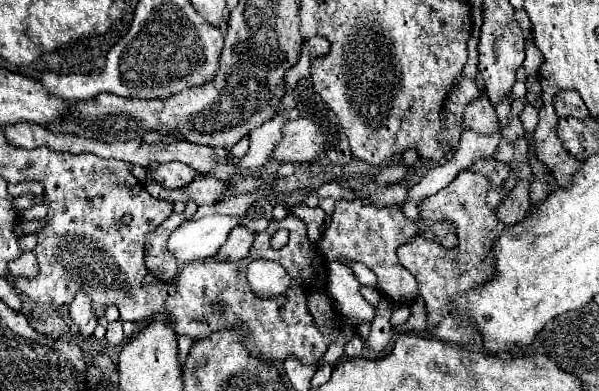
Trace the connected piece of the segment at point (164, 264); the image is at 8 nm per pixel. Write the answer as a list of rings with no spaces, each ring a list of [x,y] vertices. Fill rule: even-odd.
[[[173,213],[167,221],[163,221],[157,229],[147,233],[145,237],[145,263],[147,269],[161,279],[173,281],[177,277],[177,261],[165,251],[165,243],[173,229],[177,229],[185,221],[183,213]]]

